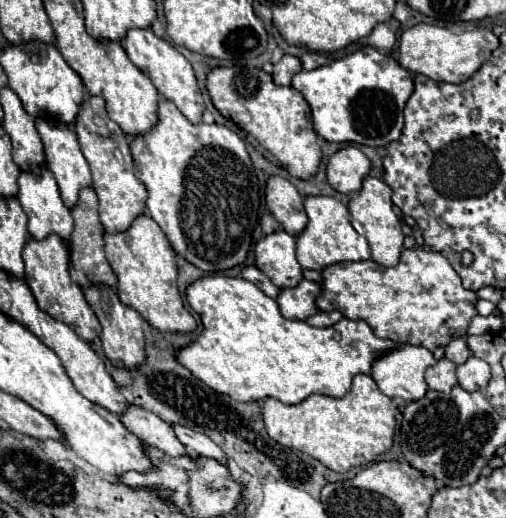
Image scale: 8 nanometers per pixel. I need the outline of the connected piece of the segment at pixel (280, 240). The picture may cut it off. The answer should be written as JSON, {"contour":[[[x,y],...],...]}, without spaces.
{"contour":[[[285,230],[263,236],[255,244],[257,268],[279,288],[295,288],[303,270],[295,258],[295,238]]]}

